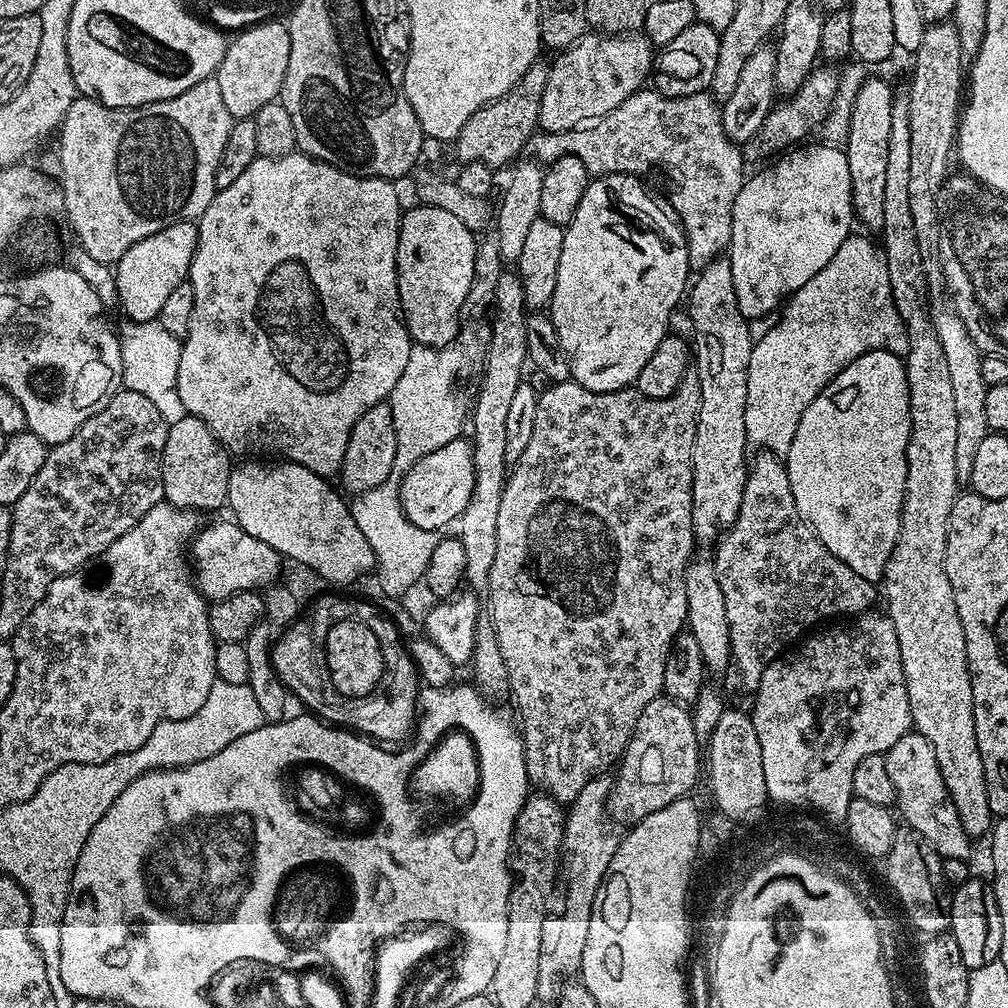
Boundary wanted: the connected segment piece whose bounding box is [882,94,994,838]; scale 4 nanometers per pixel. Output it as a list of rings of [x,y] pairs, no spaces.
[[[896,94],[892,97],[892,109],[890,110],[890,151],[886,157],[886,191],[884,204],[882,205],[882,218],[884,219],[884,227],[882,229],[882,235],[884,235],[884,248],[882,244],[882,255],[884,258],[884,265],[888,268],[888,277],[890,278],[890,290],[892,291],[892,300],[896,303],[896,309],[902,314],[903,321],[906,322],[906,328],[908,330],[908,355],[906,357],[906,363],[904,369],[906,370],[906,378],[908,379],[908,389],[910,390],[910,422],[912,423],[912,429],[910,430],[910,442],[906,446],[906,462],[908,463],[908,469],[906,470],[906,490],[904,491],[904,505],[902,506],[902,518],[900,519],[900,533],[898,534],[898,542],[894,546],[894,550],[890,554],[890,562],[886,562],[886,570],[884,571],[884,578],[882,581],[882,596],[888,599],[888,608],[886,608],[886,614],[894,622],[894,630],[898,634],[898,650],[902,654],[902,670],[904,671],[904,677],[906,678],[906,694],[910,698],[910,714],[912,715],[912,722],[915,731],[922,734],[922,738],[926,738],[926,742],[930,742],[930,746],[934,746],[934,758],[938,758],[938,770],[942,770],[942,782],[946,782],[946,790],[948,791],[948,797],[954,802],[954,810],[958,810],[958,818],[962,818],[962,830],[966,830],[966,834],[973,838],[979,838],[979,836],[987,837],[991,833],[994,827],[994,817],[990,810],[990,798],[986,794],[986,770],[982,770],[982,754],[978,754],[978,738],[974,734],[974,702],[972,701],[972,676],[968,673],[968,659],[966,658],[966,634],[962,630],[962,618],[958,618],[958,606],[954,606],[954,590],[950,586],[950,578],[946,574],[946,542],[948,541],[948,527],[950,526],[950,510],[954,506],[956,497],[958,495],[958,489],[961,487],[962,482],[958,478],[958,466],[956,465],[956,452],[958,443],[958,413],[954,407],[954,385],[950,383],[950,370],[946,367],[946,354],[942,350],[942,342],[938,342],[938,334],[936,333],[936,327],[932,321],[932,314],[930,311],[930,285],[928,282],[928,273],[930,271],[929,265],[924,265],[926,260],[926,253],[918,246],[918,234],[914,230],[914,218],[910,215],[910,110],[908,109],[908,98],[904,94]]]

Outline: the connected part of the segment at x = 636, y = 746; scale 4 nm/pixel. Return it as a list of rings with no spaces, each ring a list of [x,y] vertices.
[[[667,694],[656,696],[654,702],[646,706],[642,718],[638,718],[638,726],[630,738],[628,749],[620,757],[618,765],[620,777],[618,775],[615,777],[612,793],[608,795],[609,817],[617,825],[637,824],[642,818],[654,814],[654,810],[662,810],[662,806],[670,806],[670,802],[685,799],[689,795],[688,791],[695,786],[700,770],[702,774],[702,742],[695,734],[691,711],[681,701],[674,700]]]

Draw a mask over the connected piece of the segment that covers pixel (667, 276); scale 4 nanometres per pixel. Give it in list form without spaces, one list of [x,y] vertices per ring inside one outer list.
[[[626,172],[589,179],[574,218],[564,228],[562,258],[558,258],[558,282],[554,286],[550,315],[570,362],[571,379],[586,386],[586,390],[617,392],[635,385],[642,366],[646,366],[658,342],[669,335],[672,311],[679,304],[681,307],[690,284],[684,228],[675,212],[666,210],[665,201],[663,204],[655,200],[651,190],[640,180],[643,179],[639,175]]]

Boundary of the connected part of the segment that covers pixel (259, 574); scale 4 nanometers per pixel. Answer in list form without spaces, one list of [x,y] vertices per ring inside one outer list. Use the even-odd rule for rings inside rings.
[[[235,522],[227,523],[212,524],[209,528],[201,527],[190,545],[190,552],[194,557],[194,583],[205,600],[209,602],[225,600],[230,598],[233,592],[250,592],[281,579],[279,578],[280,563],[282,563],[280,552],[274,550],[274,546],[266,546],[266,542],[254,538],[254,534],[246,534],[246,530],[242,530]]]

